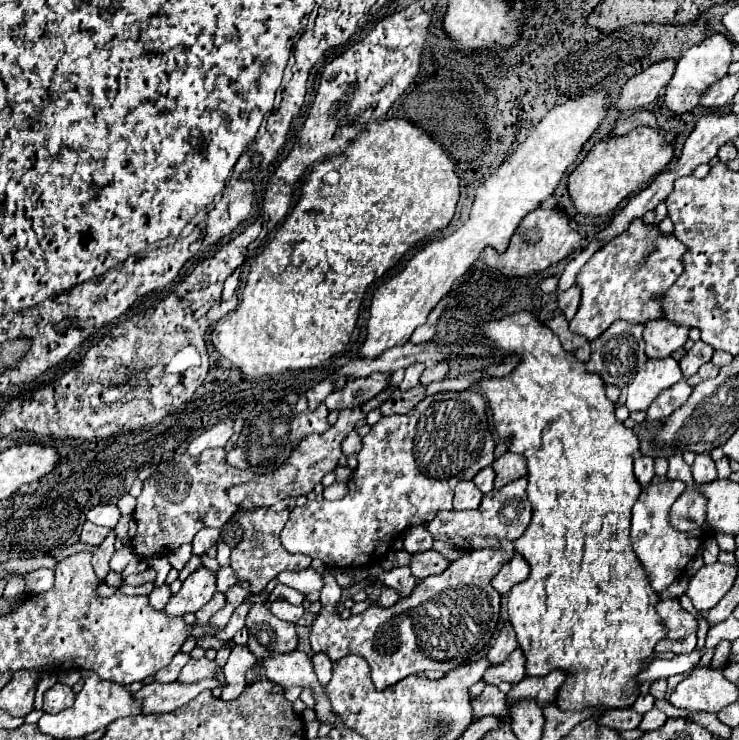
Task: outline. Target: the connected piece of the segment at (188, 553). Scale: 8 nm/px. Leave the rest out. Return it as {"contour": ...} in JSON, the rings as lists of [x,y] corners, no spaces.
{"contour":[[[186,543],[186,545],[180,545],[176,551],[172,551],[168,559],[170,559],[172,567],[180,571],[180,569],[188,563],[188,559],[190,559],[190,557],[192,557],[192,545],[190,545],[190,543]]]}

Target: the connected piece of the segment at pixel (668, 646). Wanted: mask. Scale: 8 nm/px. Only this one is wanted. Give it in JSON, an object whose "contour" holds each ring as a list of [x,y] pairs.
{"contour":[[[676,599],[660,601],[656,611],[664,625],[668,627],[668,635],[656,645],[656,651],[672,651],[676,655],[693,651],[697,645],[698,623],[692,613],[680,607]]]}

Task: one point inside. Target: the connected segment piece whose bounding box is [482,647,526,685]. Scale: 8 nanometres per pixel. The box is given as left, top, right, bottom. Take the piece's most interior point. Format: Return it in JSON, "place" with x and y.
{"place":[513,669]}

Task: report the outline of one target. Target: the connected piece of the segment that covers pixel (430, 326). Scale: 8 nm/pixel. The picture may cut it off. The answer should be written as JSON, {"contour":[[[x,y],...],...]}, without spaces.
{"contour":[[[442,299],[442,301],[432,309],[432,313],[428,315],[428,321],[426,321],[424,325],[420,325],[420,327],[412,333],[410,343],[414,343],[414,345],[422,345],[422,343],[428,343],[428,341],[434,337],[434,333],[436,333],[436,325],[438,325],[438,319],[440,319],[444,307],[446,307],[446,299]]]}

